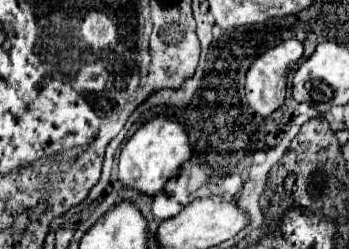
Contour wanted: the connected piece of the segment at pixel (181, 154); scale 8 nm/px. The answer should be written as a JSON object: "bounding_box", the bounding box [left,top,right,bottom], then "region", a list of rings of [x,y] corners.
{"bounding_box":[118,116,190,194],"region":[[[154,116],[140,126],[120,152],[118,180],[128,188],[138,188],[144,194],[164,192],[166,182],[190,158],[190,142],[186,128],[172,116]]]}

